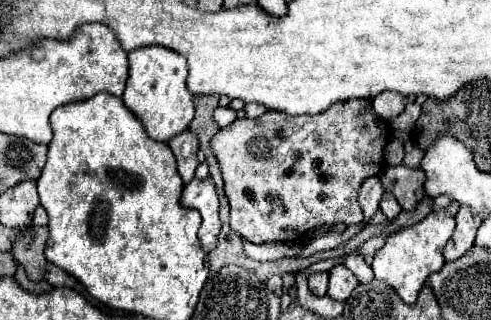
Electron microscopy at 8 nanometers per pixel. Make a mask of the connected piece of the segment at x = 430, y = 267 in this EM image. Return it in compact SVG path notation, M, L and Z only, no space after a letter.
M434 210L418 224L394 232L374 256L374 262L372 262L374 278L390 284L406 304L414 304L426 278L444 266L442 250L450 240L454 226L456 226L454 216L450 216L446 210Z

